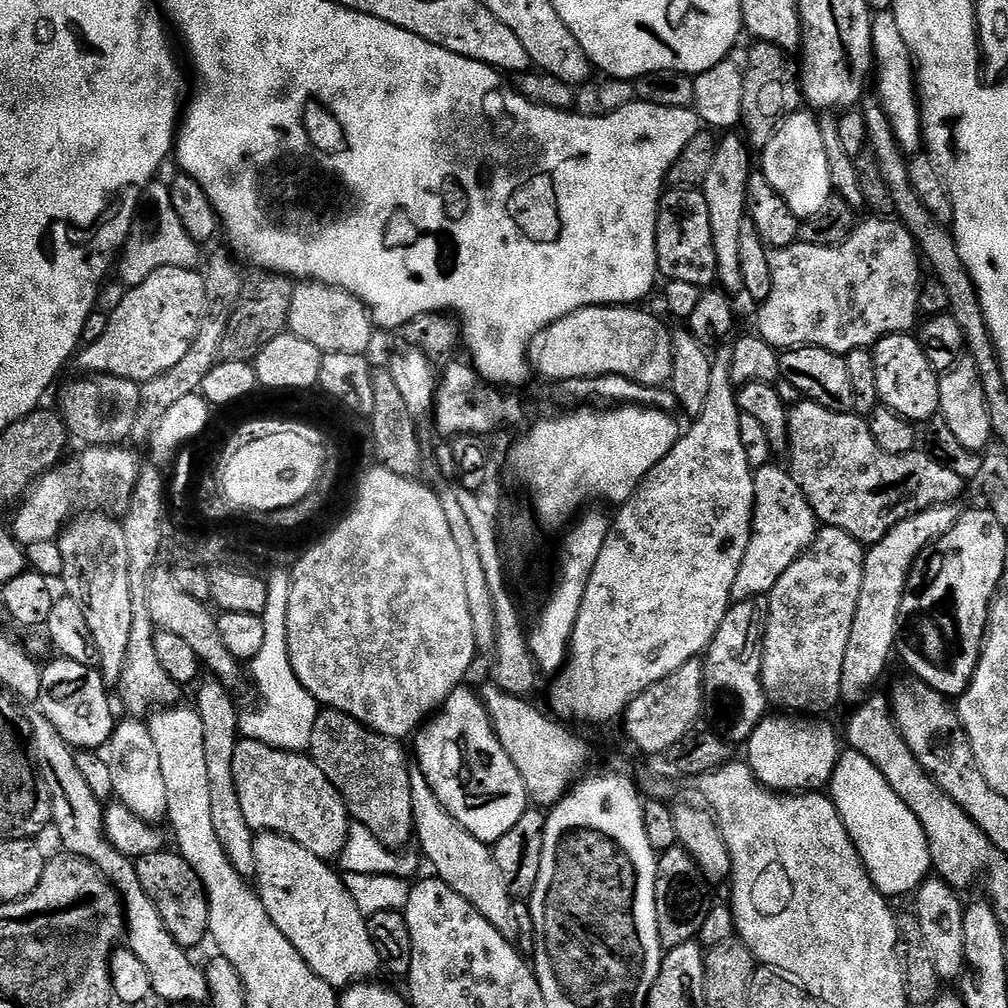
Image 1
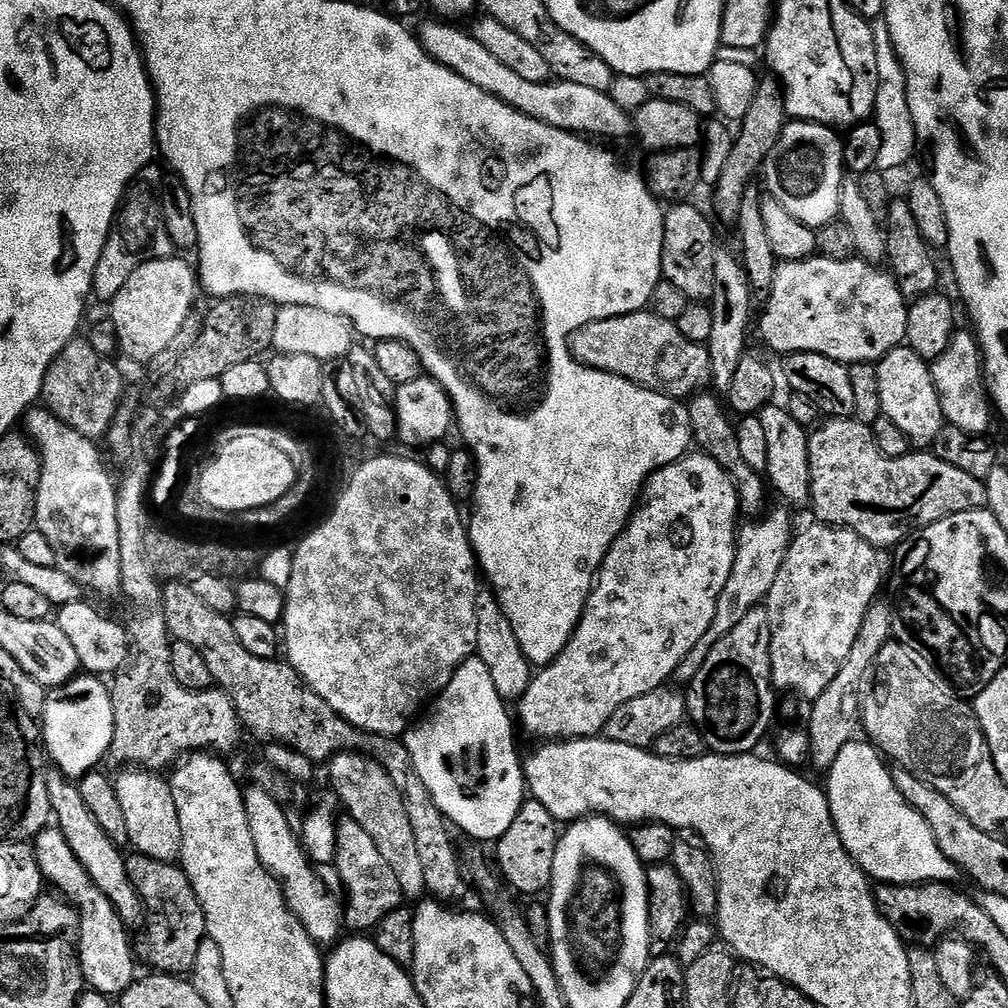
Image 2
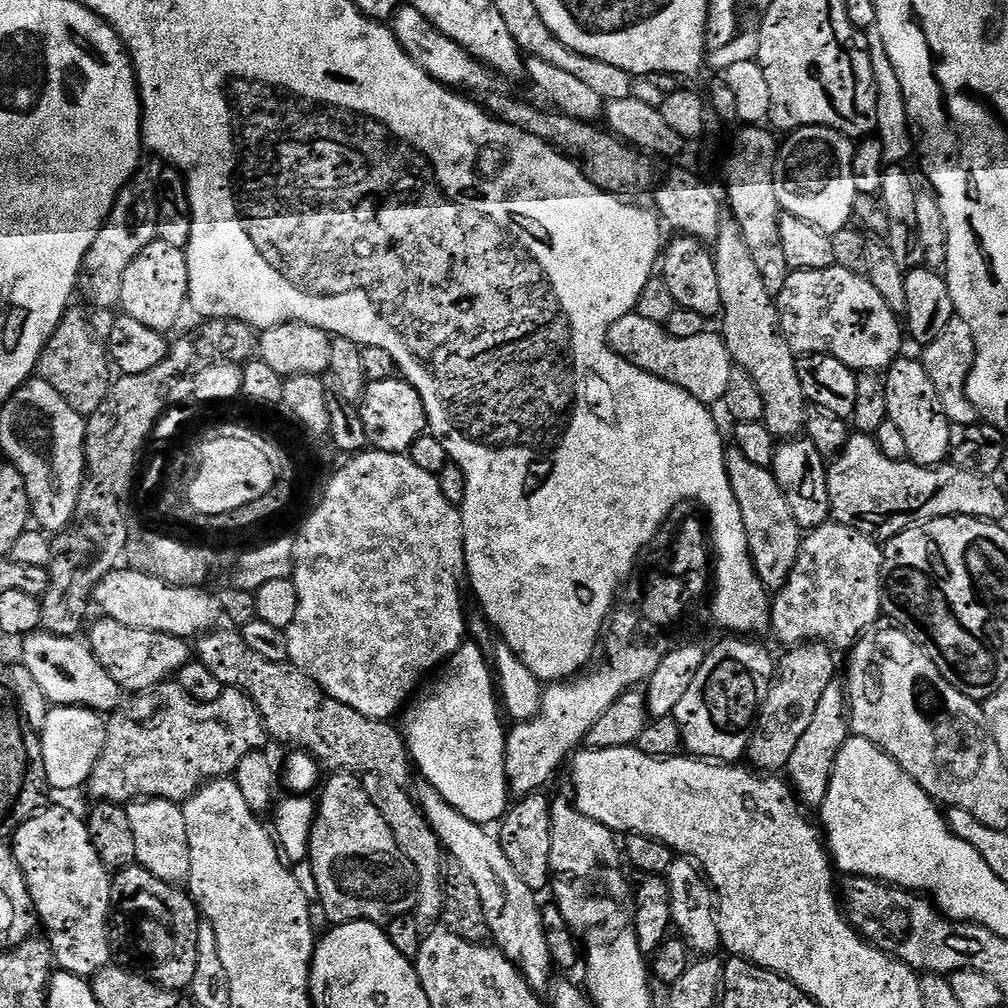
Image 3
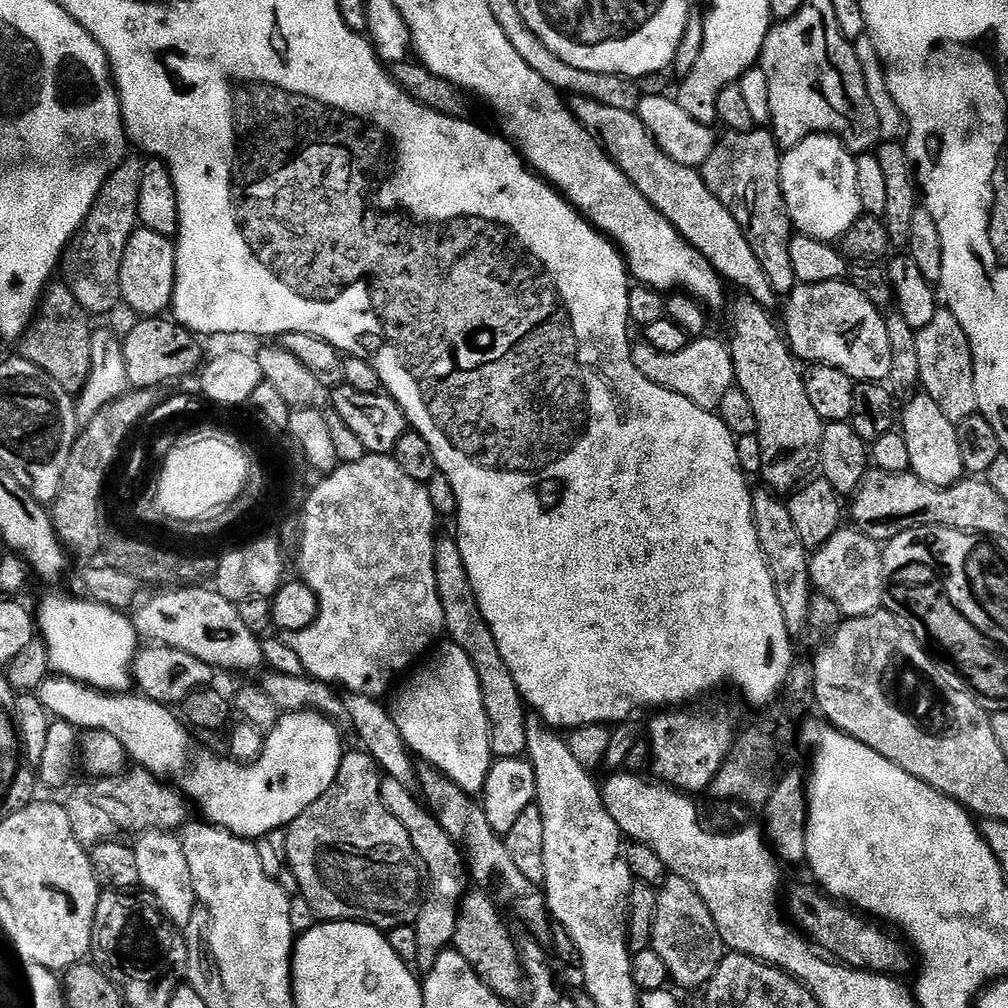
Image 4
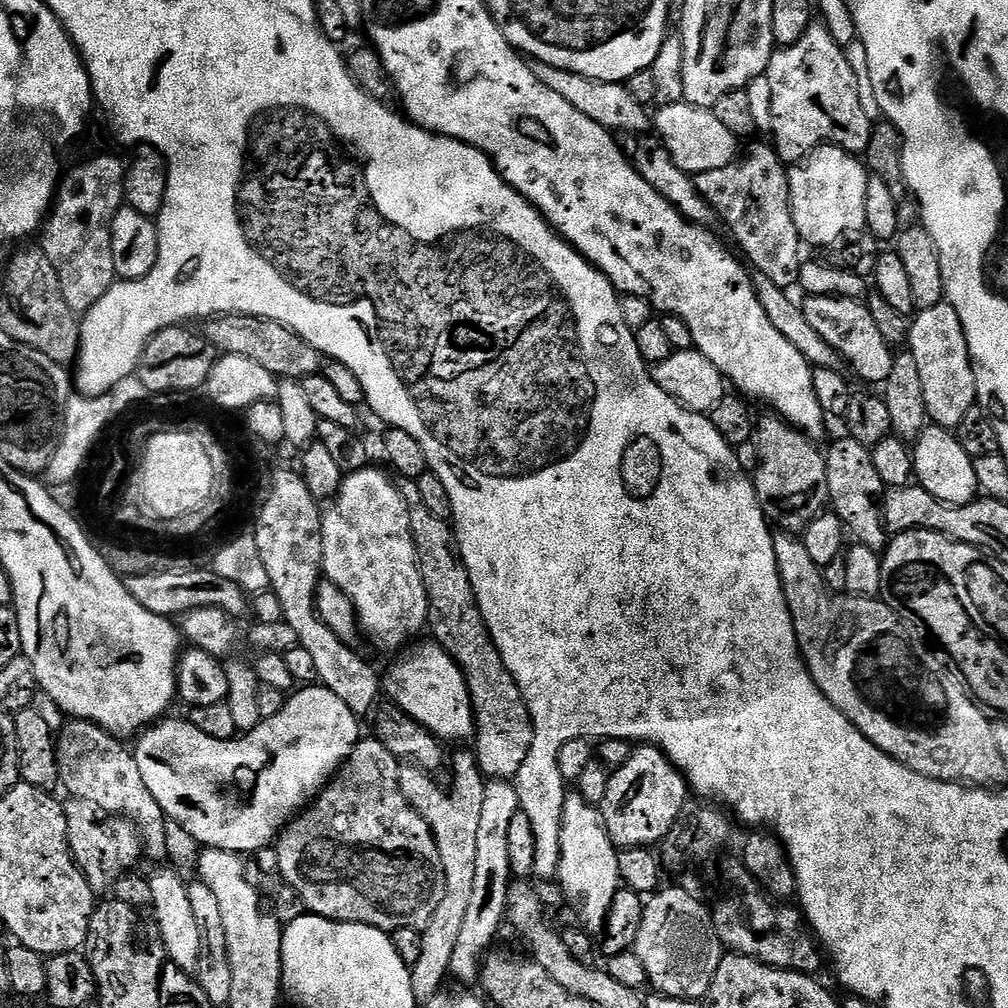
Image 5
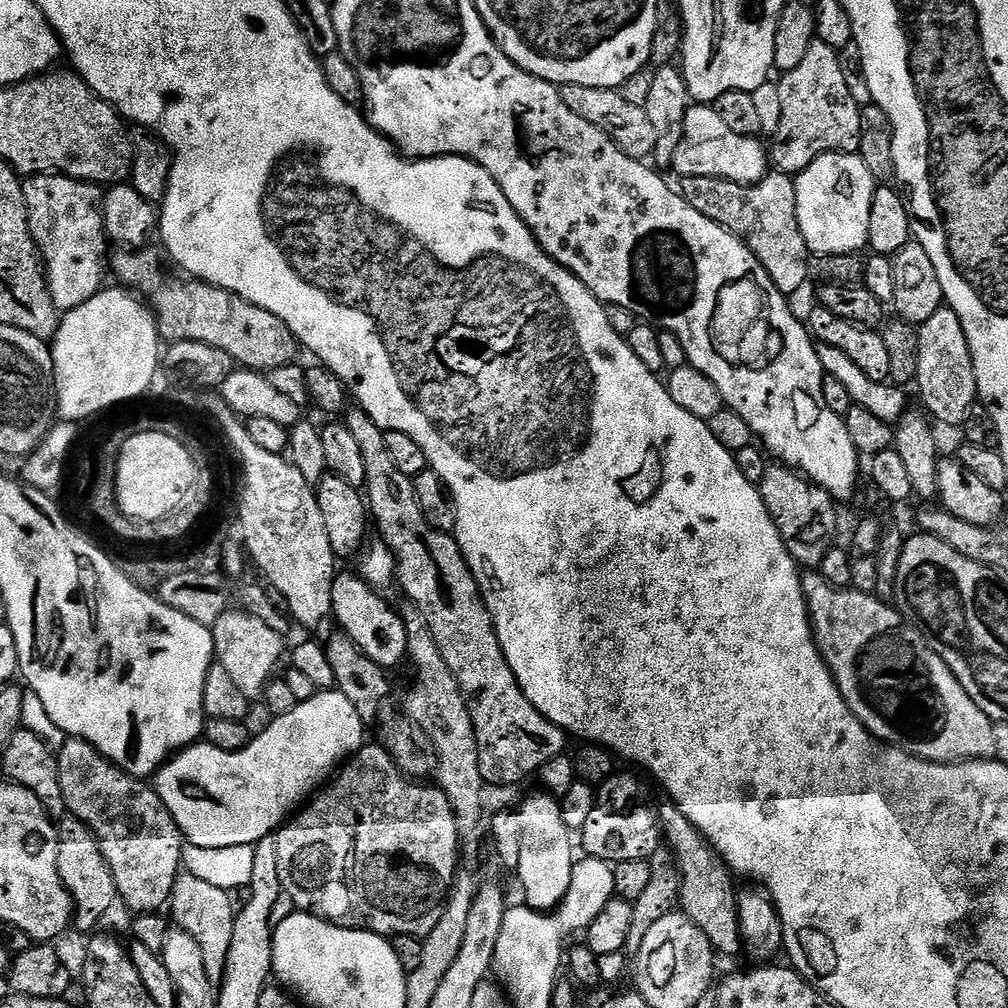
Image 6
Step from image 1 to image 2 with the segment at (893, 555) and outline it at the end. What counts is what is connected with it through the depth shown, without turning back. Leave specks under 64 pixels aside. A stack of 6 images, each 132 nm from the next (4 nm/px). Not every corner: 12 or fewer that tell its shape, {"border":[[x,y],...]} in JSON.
{"border":[[870,606],[838,678],[811,701],[811,767],[826,774],[857,739],[876,660],[894,636]]}

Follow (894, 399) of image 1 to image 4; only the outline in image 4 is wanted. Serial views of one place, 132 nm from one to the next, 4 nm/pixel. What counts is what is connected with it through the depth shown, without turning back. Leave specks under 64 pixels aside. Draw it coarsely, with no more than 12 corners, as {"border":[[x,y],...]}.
{"border":[[934,398],[902,408],[910,471],[948,488],[966,476],[960,429]]}

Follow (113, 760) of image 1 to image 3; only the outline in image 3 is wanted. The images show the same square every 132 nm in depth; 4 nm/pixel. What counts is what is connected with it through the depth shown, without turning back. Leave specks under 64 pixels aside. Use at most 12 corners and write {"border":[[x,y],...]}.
{"border":[[141,798],[127,805],[136,863],[183,885],[190,842],[183,807]]}

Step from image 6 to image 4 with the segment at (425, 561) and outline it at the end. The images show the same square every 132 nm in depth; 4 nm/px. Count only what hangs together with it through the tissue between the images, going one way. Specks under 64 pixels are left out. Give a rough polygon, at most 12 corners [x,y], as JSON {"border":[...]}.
{"border":[[437,539],[444,627],[478,670],[492,755],[524,756],[530,712],[455,539]]}

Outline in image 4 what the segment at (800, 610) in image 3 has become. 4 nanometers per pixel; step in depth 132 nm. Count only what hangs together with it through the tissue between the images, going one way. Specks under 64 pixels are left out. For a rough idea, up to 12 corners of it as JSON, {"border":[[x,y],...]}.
{"border":[[842,526],[811,553],[812,587],[841,617],[884,603],[877,541]]}

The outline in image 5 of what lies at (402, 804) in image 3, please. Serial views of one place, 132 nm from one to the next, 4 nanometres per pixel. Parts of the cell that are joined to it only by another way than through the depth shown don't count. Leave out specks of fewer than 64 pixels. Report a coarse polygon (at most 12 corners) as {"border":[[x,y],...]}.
{"border":[[451,757],[452,789],[400,769],[400,792],[432,828],[444,897],[420,932],[414,998],[434,998],[474,891],[486,777]]}

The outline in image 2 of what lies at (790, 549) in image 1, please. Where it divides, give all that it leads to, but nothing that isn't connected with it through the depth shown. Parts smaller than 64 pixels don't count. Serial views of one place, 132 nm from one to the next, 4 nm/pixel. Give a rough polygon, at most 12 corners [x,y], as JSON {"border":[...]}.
{"border":[[770,512],[737,531],[734,566],[714,622],[674,677],[691,684],[712,647],[770,586],[794,539]]}

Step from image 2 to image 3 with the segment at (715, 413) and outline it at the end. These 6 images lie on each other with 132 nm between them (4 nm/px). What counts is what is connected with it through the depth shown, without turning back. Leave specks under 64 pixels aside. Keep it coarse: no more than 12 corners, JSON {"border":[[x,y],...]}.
{"border":[[735,446],[730,486],[756,572],[781,592],[802,530],[771,468]]}

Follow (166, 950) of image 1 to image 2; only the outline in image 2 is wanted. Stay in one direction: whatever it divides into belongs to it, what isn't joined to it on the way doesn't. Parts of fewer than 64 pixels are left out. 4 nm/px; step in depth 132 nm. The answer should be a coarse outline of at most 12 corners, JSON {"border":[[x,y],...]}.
{"border":[[59,770],[46,790],[55,827],[124,927],[143,929],[144,904],[121,845],[94,822]]}

